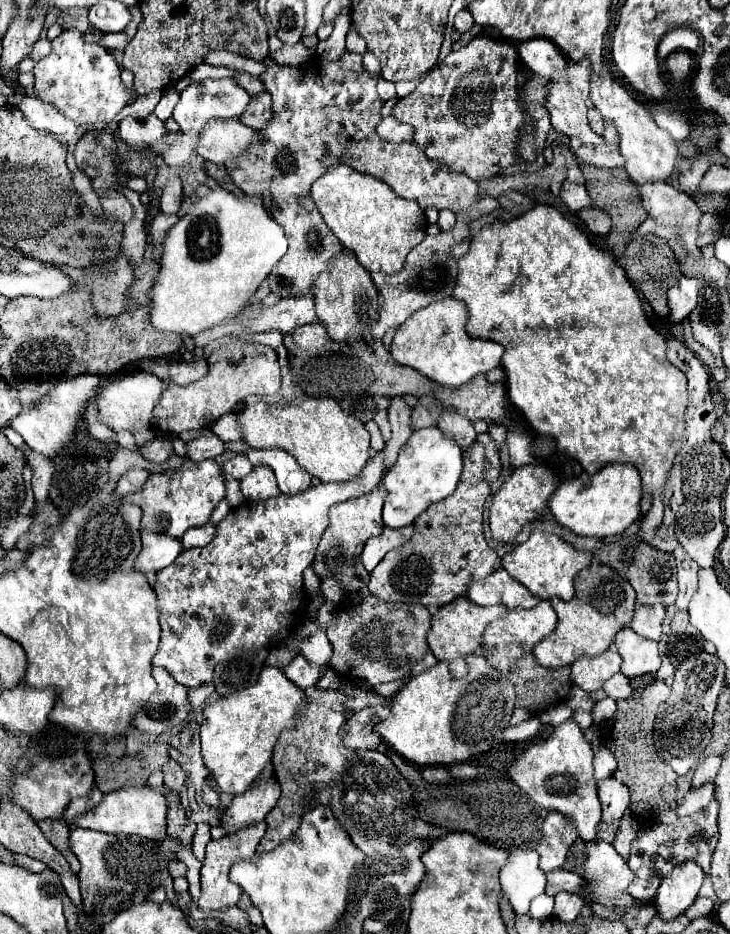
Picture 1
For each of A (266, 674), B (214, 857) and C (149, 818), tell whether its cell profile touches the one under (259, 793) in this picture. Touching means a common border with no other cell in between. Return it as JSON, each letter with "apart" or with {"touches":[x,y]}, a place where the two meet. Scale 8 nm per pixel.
{"A":{"touches":[249,787]},"B":{"touches":[243,829]},"C":"apart"}

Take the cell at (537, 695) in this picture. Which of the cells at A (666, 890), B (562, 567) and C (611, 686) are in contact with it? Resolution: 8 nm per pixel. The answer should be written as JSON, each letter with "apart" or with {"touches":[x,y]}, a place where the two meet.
{"A":"apart","B":"apart","C":"apart"}

